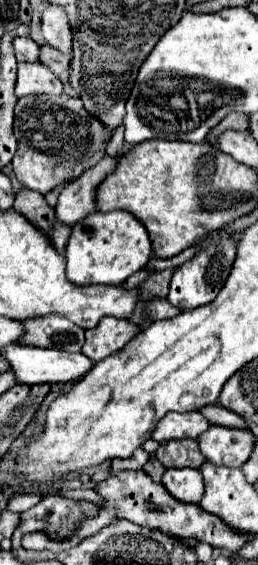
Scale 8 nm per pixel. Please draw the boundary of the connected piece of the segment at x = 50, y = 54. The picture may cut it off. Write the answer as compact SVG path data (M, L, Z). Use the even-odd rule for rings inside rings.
M44 44L44 46L40 48L38 62L42 62L44 66L48 66L48 68L58 76L58 74L62 74L64 70L70 68L70 58L72 58L70 54L62 54L62 52L50 48L48 44Z

